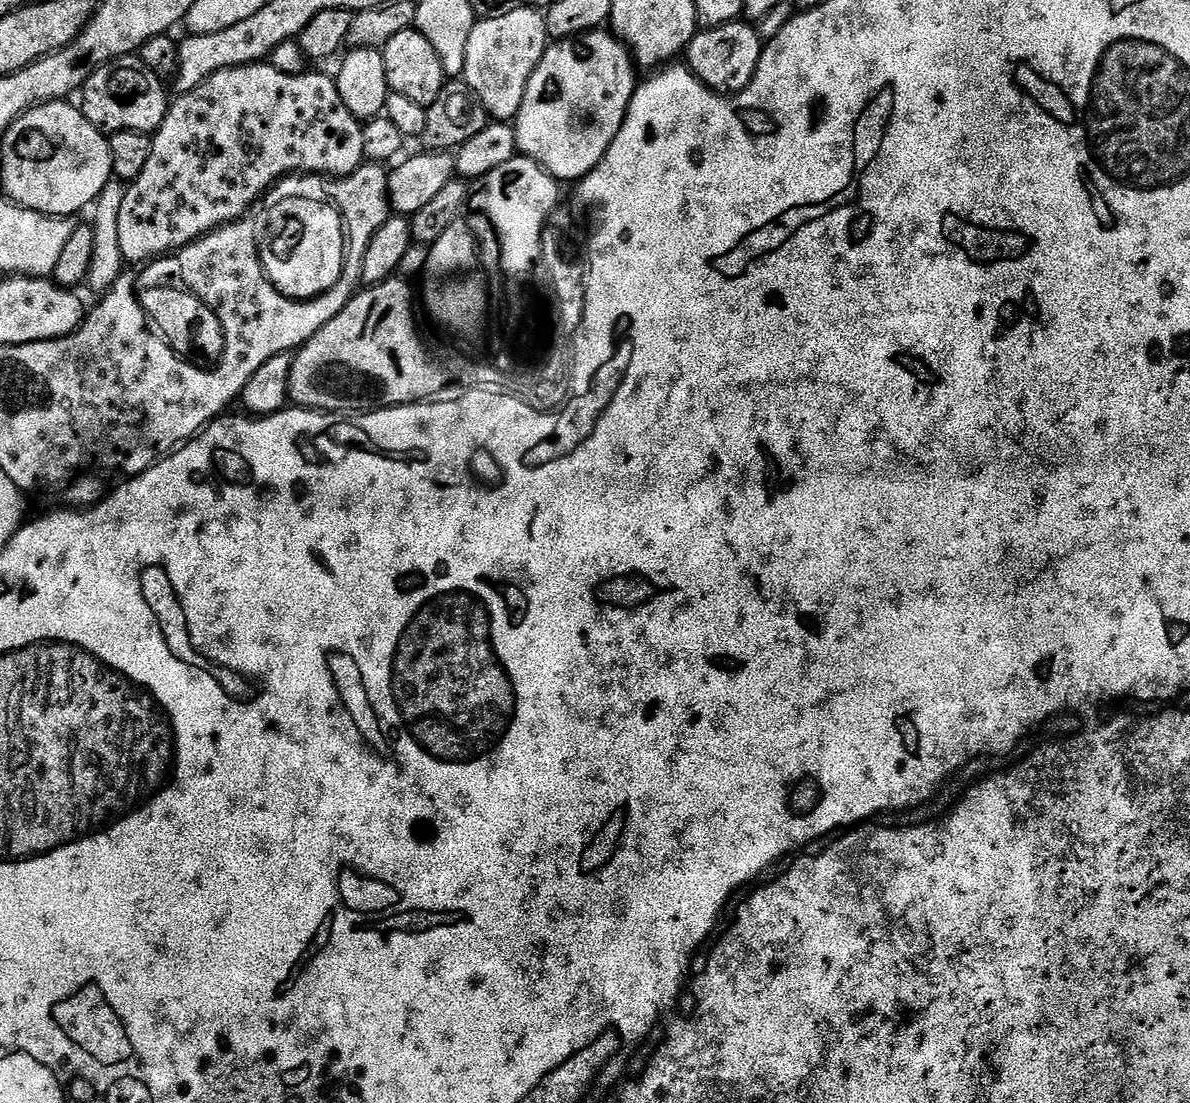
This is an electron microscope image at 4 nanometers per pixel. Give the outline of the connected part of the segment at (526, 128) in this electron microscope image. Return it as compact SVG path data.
M593 30L564 40L552 40L530 74L524 101L514 121L519 155L529 156L533 164L546 169L557 181L574 182L582 178L606 154L618 134L636 92L636 72L638 68L627 44L611 31Z

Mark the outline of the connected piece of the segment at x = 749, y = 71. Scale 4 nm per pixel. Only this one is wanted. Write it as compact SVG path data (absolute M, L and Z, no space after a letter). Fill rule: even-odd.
M737 18L716 27L705 27L697 31L686 49L686 67L697 78L721 94L735 94L752 81L762 51L762 36L751 23Z

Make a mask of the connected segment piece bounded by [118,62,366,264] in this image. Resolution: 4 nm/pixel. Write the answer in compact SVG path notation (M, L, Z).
M255 62L252 64L239 64L233 68L222 68L206 78L194 90L181 91L180 97L173 99L168 106L164 121L151 137L149 157L136 177L125 187L125 197L122 198L122 208L118 212L118 243L125 261L140 264L151 256L160 256L163 252L179 250L185 244L211 232L229 221L236 221L245 215L244 211L275 182L279 176L287 172L329 172L332 178L348 176L354 169L365 163L366 157L362 146L364 133L361 121L356 119L350 110L346 110L346 102L342 102L342 94L338 94L338 86L331 75L324 72L283 72L270 62Z

